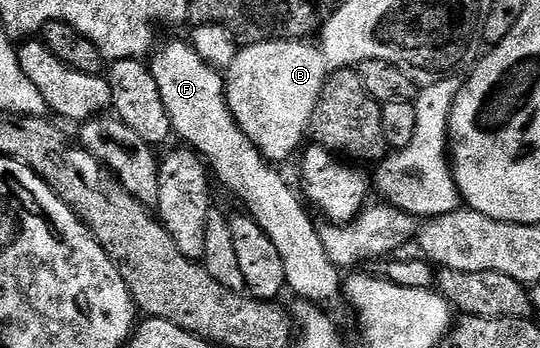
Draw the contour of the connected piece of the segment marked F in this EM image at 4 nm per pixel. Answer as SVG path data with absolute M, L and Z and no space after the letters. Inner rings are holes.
M165 43L152 52L151 70L155 77L155 85L159 85L159 94L163 97L163 105L167 105L167 113L171 117L173 135L181 138L182 144L188 145L205 160L210 172L230 191L238 195L247 206L247 214L254 219L271 237L271 245L279 257L283 257L283 273L288 290L294 291L298 300L314 305L326 305L333 303L343 295L343 275L337 266L327 257L327 251L321 241L318 226L313 225L308 213L301 208L302 200L298 192L289 188L289 183L280 175L278 168L270 163L268 159L261 156L261 151L249 140L239 129L231 109L227 105L225 96L225 80L222 72L216 71L211 65L207 65L195 49L188 43Z

